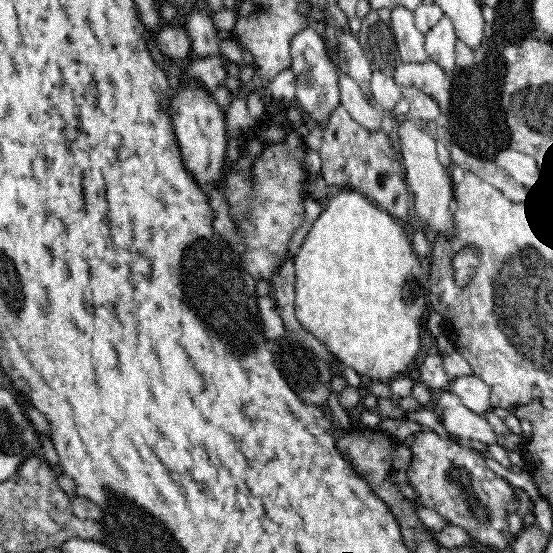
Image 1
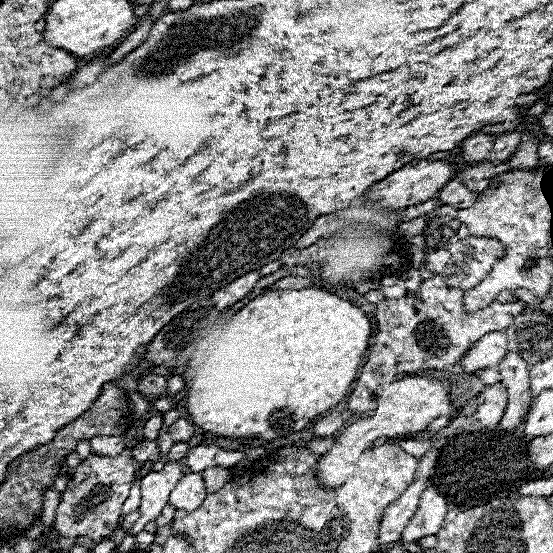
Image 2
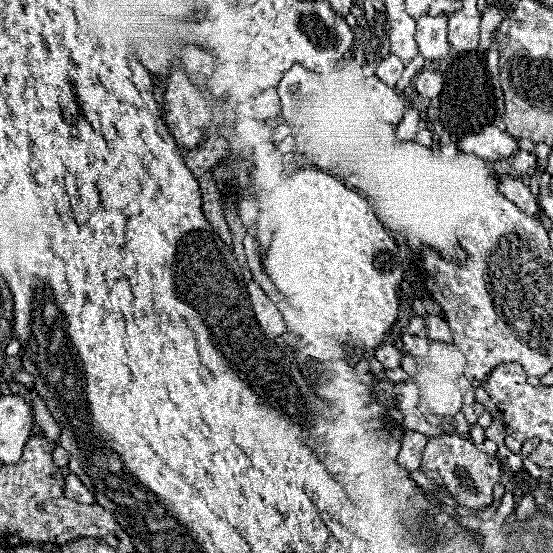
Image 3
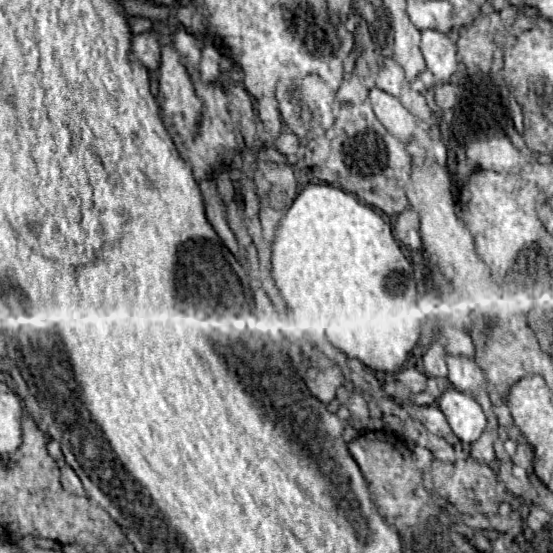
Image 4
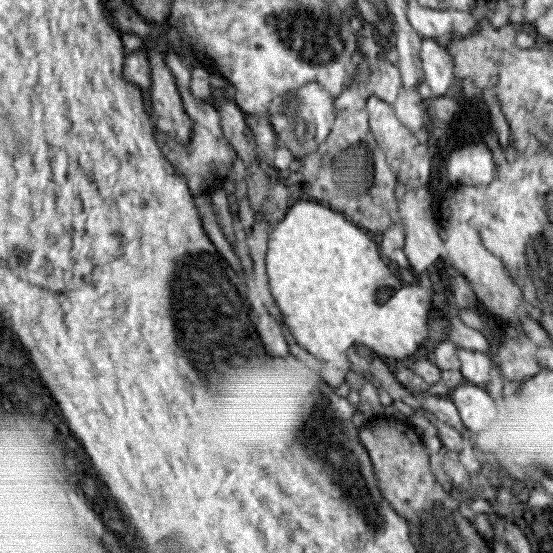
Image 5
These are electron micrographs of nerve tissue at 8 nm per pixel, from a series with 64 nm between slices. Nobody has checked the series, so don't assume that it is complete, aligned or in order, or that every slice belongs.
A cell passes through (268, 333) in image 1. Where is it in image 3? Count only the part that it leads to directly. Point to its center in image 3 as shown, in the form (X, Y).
(269, 318)

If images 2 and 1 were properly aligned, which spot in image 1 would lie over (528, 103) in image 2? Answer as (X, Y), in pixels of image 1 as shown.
(155, 18)

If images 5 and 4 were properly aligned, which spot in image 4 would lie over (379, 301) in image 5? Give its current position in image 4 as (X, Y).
(386, 287)

